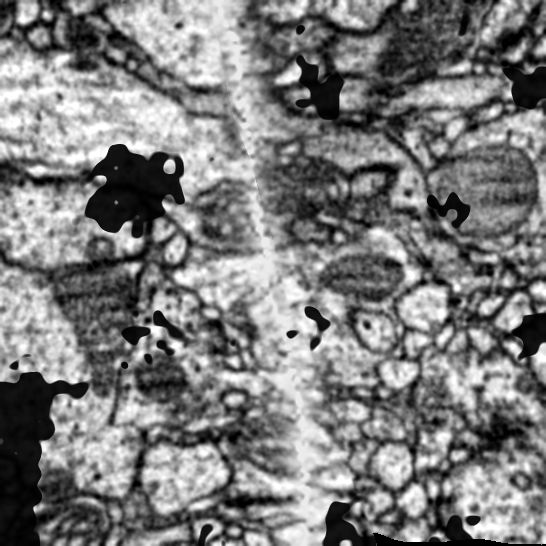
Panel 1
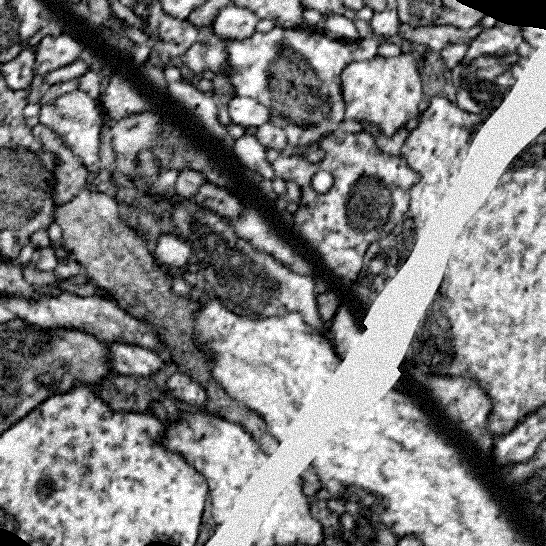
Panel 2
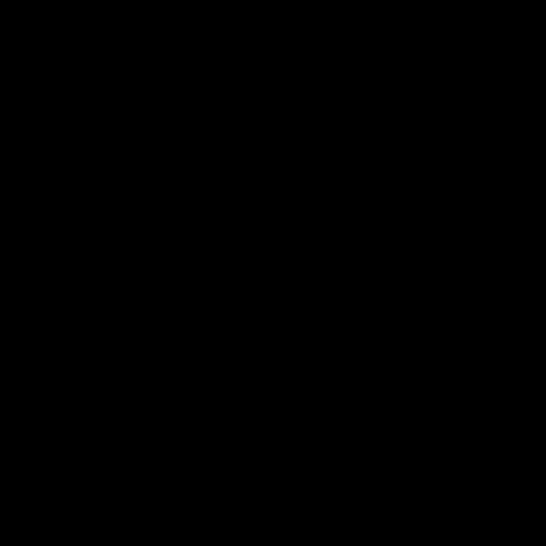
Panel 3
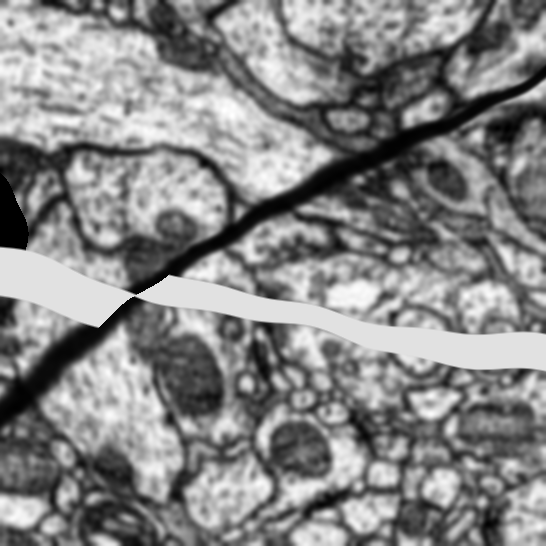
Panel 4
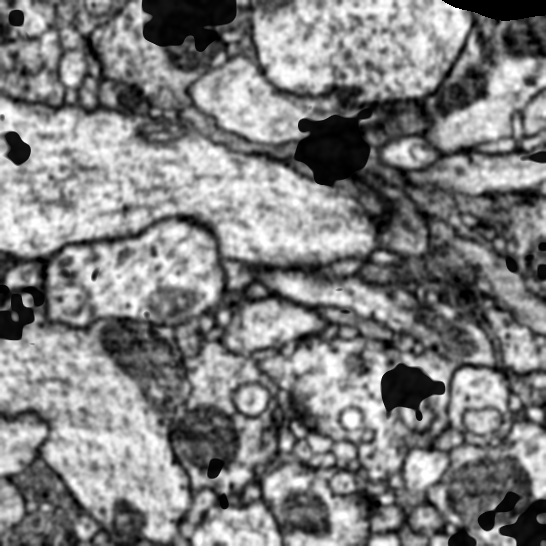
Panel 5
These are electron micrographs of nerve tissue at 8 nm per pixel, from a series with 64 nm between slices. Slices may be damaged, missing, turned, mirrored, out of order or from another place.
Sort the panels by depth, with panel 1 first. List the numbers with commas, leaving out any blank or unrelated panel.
1, 2, 4, 5

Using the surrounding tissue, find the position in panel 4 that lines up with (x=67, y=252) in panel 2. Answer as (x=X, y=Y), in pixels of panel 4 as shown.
(x=479, y=151)

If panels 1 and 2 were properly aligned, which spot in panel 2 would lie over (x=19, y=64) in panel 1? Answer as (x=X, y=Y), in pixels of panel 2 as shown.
(x=446, y=524)

